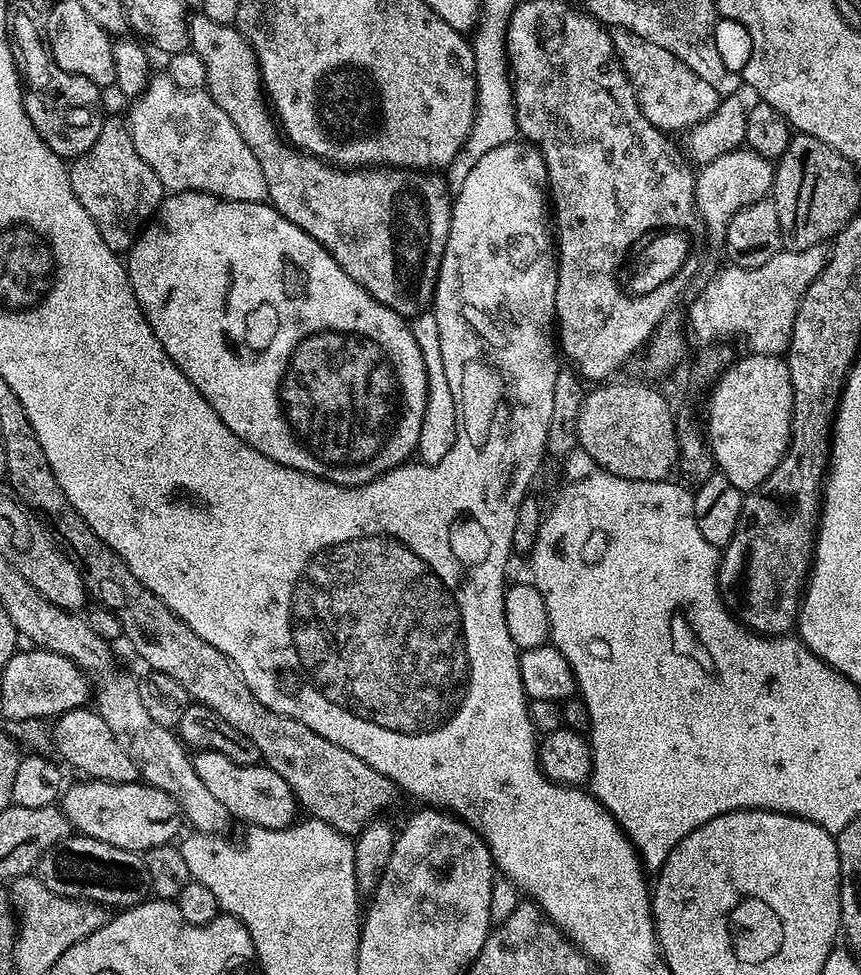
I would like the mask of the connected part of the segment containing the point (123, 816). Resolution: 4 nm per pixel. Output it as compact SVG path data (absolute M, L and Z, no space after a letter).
M87 778L79 782L81 784L69 783L62 793L64 817L79 835L98 838L98 842L110 842L110 846L118 846L118 850L141 854L177 839L176 831L182 825L180 808L170 794L158 790L153 784L111 784Z

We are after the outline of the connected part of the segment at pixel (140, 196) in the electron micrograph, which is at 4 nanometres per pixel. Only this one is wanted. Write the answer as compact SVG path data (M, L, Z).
M105 119L91 150L71 161L68 177L74 190L74 198L78 198L78 202L82 202L82 210L86 210L90 218L94 218L98 234L102 234L102 242L106 242L106 246L110 246L110 250L117 254L127 253L140 235L142 226L147 225L157 215L160 202L166 195L166 189L158 174L154 174L154 170L150 170L150 166L142 162L142 154L134 150L134 138L128 132L127 123L123 119Z

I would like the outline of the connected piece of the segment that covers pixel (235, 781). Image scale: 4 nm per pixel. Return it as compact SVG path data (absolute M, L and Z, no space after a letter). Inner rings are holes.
M196 752L192 756L194 774L202 778L202 783L206 790L210 790L211 796L222 806L226 806L229 817L245 820L245 825L254 828L269 828L278 830L279 828L289 828L297 819L298 805L296 795L286 786L274 770L270 770L268 765L261 762L259 764L239 764L226 754L217 752Z

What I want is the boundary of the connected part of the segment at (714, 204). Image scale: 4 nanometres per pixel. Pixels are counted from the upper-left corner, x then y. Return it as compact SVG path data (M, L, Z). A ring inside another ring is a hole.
M737 150L722 154L722 158L714 158L714 162L703 165L695 173L696 210L703 227L716 238L723 237L728 229L730 218L738 214L746 206L765 199L772 191L774 179L773 161L764 159L751 150Z

